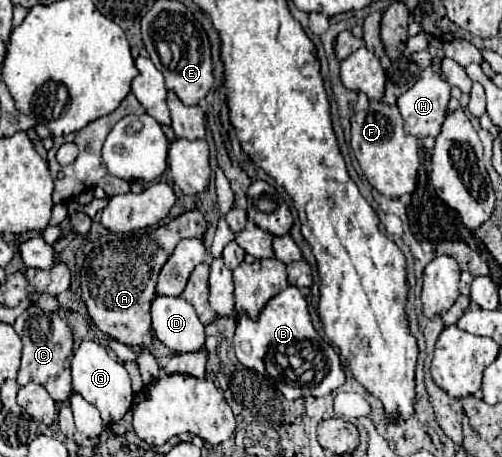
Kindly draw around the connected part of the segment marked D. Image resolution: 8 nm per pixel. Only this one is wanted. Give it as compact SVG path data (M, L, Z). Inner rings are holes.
M157 296L151 306L153 330L173 354L199 352L205 346L205 326L199 322L195 308L183 298Z

